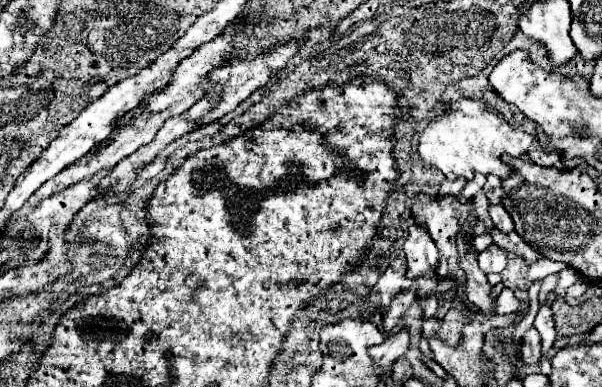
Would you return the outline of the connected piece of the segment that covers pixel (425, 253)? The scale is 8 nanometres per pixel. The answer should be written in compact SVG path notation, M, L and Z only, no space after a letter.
M408 218L406 226L408 226L408 238L404 242L404 252L408 260L408 276L420 278L424 272L438 266L440 252L432 242L428 230L420 226L414 218Z

